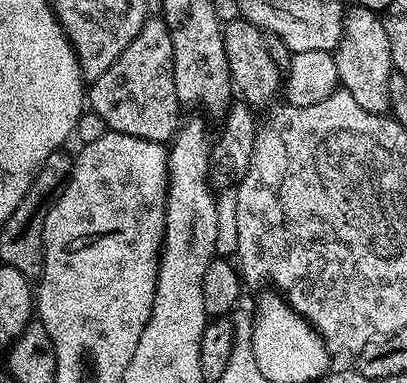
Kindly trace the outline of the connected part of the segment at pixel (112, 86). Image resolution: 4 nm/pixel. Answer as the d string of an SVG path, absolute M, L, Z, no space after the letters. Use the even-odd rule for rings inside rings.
M148 19L140 35L88 89L89 108L103 120L107 130L136 139L169 142L179 124L180 102L172 71L170 31L160 19Z

